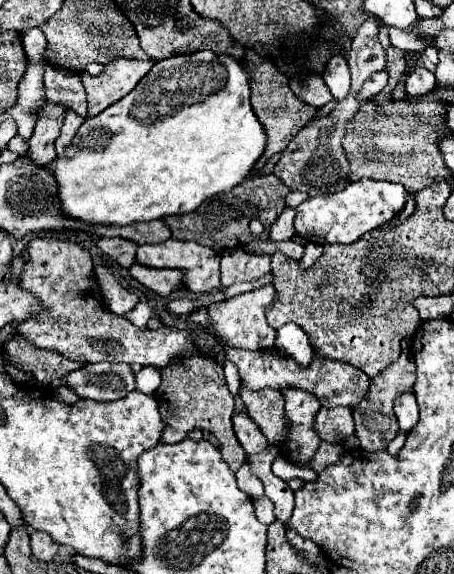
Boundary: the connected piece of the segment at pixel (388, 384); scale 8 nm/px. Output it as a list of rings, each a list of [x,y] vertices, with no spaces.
[[[402,352],[400,358],[392,366],[388,366],[378,378],[372,380],[366,400],[362,400],[352,410],[354,412],[354,422],[356,422],[356,436],[360,440],[360,448],[364,448],[368,452],[386,450],[386,446],[398,434],[398,420],[394,416],[394,410],[392,410],[394,400],[396,400],[396,396],[400,396],[404,392],[412,392],[414,382],[416,382],[416,366],[414,366],[412,354],[408,354],[408,352]]]

